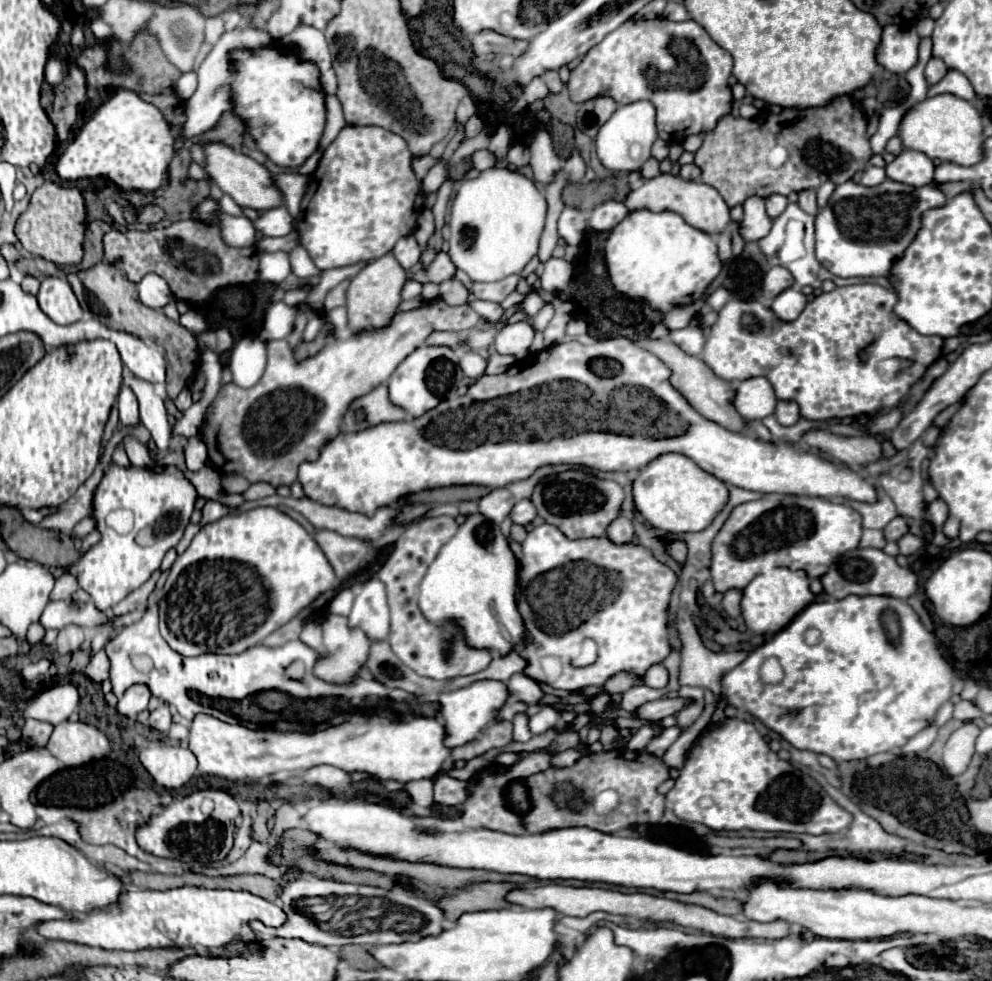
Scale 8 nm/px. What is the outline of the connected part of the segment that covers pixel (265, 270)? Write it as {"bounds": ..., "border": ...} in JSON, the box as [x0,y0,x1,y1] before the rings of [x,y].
{"bounds":[260,252,292,284],"border":[[[274,252],[274,254],[260,256],[260,280],[262,282],[280,284],[290,272],[292,268],[290,268],[290,258],[286,252]]]}

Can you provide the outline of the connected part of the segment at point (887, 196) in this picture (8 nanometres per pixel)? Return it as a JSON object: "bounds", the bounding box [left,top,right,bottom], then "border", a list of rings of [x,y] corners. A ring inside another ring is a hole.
{"bounds":[816,180,946,278],"border":[[[854,180],[836,186],[828,204],[816,214],[816,258],[840,278],[888,276],[894,260],[902,256],[920,228],[920,214],[946,204],[946,196],[932,186],[906,186],[884,180],[868,188]]]}

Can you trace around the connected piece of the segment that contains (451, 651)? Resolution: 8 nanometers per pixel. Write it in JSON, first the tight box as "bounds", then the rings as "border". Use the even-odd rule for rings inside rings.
{"bounds":[378,516,492,680],"border":[[[438,516],[438,518],[424,518],[418,524],[412,524],[404,530],[404,534],[396,540],[392,554],[388,556],[386,564],[380,568],[378,578],[386,584],[388,592],[388,606],[390,606],[390,636],[388,642],[410,666],[416,674],[428,676],[434,680],[450,680],[456,676],[466,676],[466,674],[476,674],[484,670],[490,660],[492,660],[492,650],[478,650],[468,646],[464,630],[454,622],[442,622],[434,624],[424,618],[424,614],[418,608],[418,586],[434,558],[438,556],[438,550],[458,532],[458,524],[452,516]]]}

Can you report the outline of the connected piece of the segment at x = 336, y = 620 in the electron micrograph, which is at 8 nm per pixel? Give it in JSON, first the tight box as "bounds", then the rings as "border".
{"bounds":[314,616,370,686],"border":[[[328,616],[322,622],[324,628],[324,656],[318,660],[318,666],[314,666],[314,674],[322,678],[324,682],[334,682],[338,686],[348,686],[360,676],[360,670],[366,666],[370,656],[370,638],[362,634],[362,630],[350,630],[346,616]]]}

